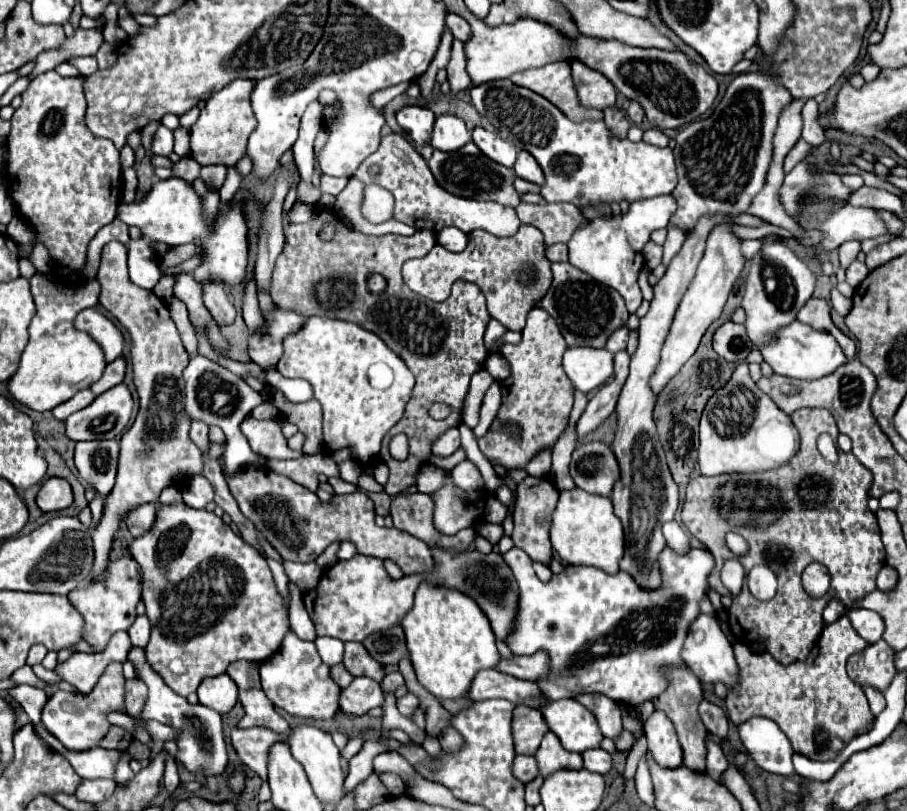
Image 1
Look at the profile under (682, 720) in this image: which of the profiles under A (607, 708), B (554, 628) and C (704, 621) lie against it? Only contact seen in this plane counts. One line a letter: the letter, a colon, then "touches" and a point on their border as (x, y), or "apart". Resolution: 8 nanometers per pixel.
A: apart
B: touches (667, 685)
C: touches (694, 674)

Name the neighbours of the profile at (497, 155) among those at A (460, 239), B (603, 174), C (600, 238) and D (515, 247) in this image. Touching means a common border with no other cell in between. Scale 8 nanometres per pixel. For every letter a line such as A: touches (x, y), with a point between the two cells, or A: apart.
A: apart
B: touches (505, 139)
C: apart
D: apart

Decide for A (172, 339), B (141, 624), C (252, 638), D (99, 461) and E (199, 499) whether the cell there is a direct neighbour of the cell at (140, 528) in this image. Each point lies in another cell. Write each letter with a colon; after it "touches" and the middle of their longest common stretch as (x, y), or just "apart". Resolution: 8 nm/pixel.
A: touches (136, 507)
B: apart
C: touches (152, 524)
D: apart
E: apart

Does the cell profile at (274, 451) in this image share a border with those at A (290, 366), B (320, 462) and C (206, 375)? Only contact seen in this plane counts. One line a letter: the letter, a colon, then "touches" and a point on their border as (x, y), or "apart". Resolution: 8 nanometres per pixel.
A: apart
B: touches (284, 458)
C: touches (248, 442)

